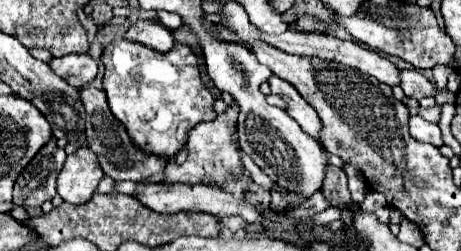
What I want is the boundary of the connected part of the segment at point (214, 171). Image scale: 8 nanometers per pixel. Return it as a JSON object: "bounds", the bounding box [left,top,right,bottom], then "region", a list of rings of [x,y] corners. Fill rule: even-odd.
{"bounds":[164,101,240,185],"region":[[[234,101],[232,105],[228,105],[228,109],[218,115],[214,121],[206,121],[206,123],[198,123],[190,135],[188,135],[188,143],[186,143],[186,149],[188,149],[188,159],[184,165],[176,165],[176,163],[168,163],[164,173],[166,173],[166,179],[164,183],[200,183],[206,175],[222,185],[230,175],[236,177],[236,169],[240,167],[240,153],[238,153],[238,147],[234,143],[234,129],[236,129],[236,119],[238,119],[238,113],[240,113],[240,107],[238,103]]]}

